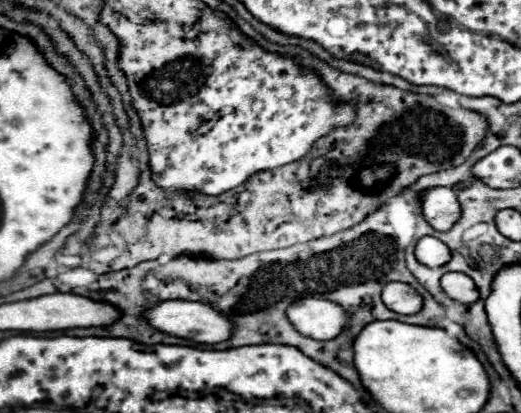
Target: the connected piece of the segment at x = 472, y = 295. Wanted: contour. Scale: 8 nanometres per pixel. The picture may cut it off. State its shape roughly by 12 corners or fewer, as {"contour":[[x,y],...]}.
{"contour":[[445,273],[441,287],[465,305],[479,299],[473,279],[465,273]]}

